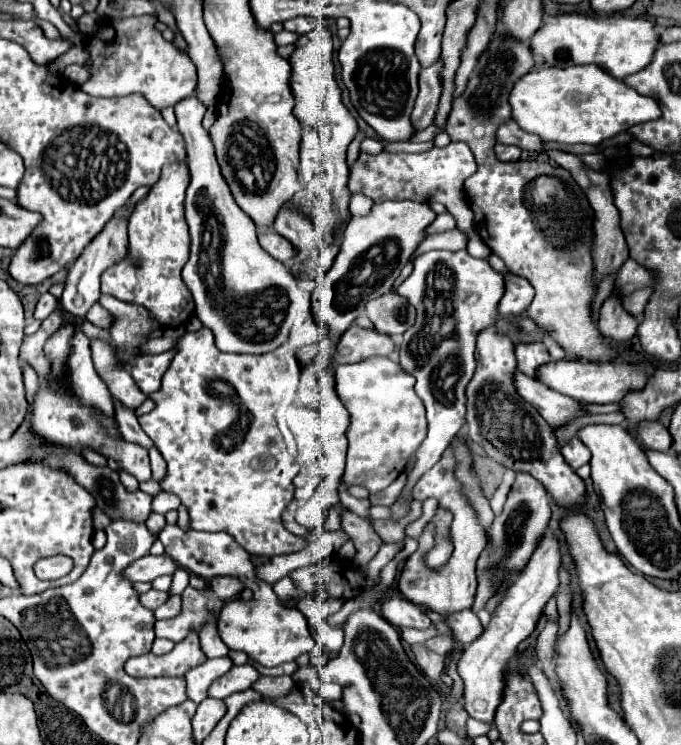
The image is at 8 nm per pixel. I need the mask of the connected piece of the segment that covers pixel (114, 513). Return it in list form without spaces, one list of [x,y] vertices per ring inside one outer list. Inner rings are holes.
[[[51,449],[47,463],[51,467],[67,467],[67,471],[71,471],[75,481],[79,485],[83,485],[95,497],[97,507],[101,507],[101,511],[105,511],[105,515],[109,515],[109,519],[121,519],[121,515],[125,515],[127,519],[137,519],[137,523],[145,523],[149,519],[153,497],[141,489],[125,491],[125,485],[121,483],[119,475],[115,471],[111,471],[109,467],[93,467],[81,455],[73,453],[73,451],[65,451],[65,449]]]

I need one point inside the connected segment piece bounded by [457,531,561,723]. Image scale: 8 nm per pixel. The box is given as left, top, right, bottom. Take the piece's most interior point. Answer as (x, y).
(482, 665)

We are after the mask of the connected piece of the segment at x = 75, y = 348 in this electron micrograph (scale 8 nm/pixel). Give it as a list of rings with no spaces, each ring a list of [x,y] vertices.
[[[79,327],[75,331],[75,337],[71,339],[71,355],[67,365],[73,393],[81,399],[81,403],[97,407],[105,415],[113,417],[111,395],[109,391],[105,391],[105,383],[101,383],[101,377],[93,367],[89,339],[79,331]]]

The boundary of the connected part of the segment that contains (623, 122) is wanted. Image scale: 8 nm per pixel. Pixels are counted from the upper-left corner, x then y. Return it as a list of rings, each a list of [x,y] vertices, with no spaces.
[[[593,65],[529,71],[515,83],[509,105],[513,109],[513,121],[517,121],[523,131],[537,135],[541,141],[557,141],[565,145],[599,145],[603,139],[611,139],[617,133],[627,131],[631,125],[661,117],[655,99],[639,95],[623,81],[613,79],[607,71]]]

